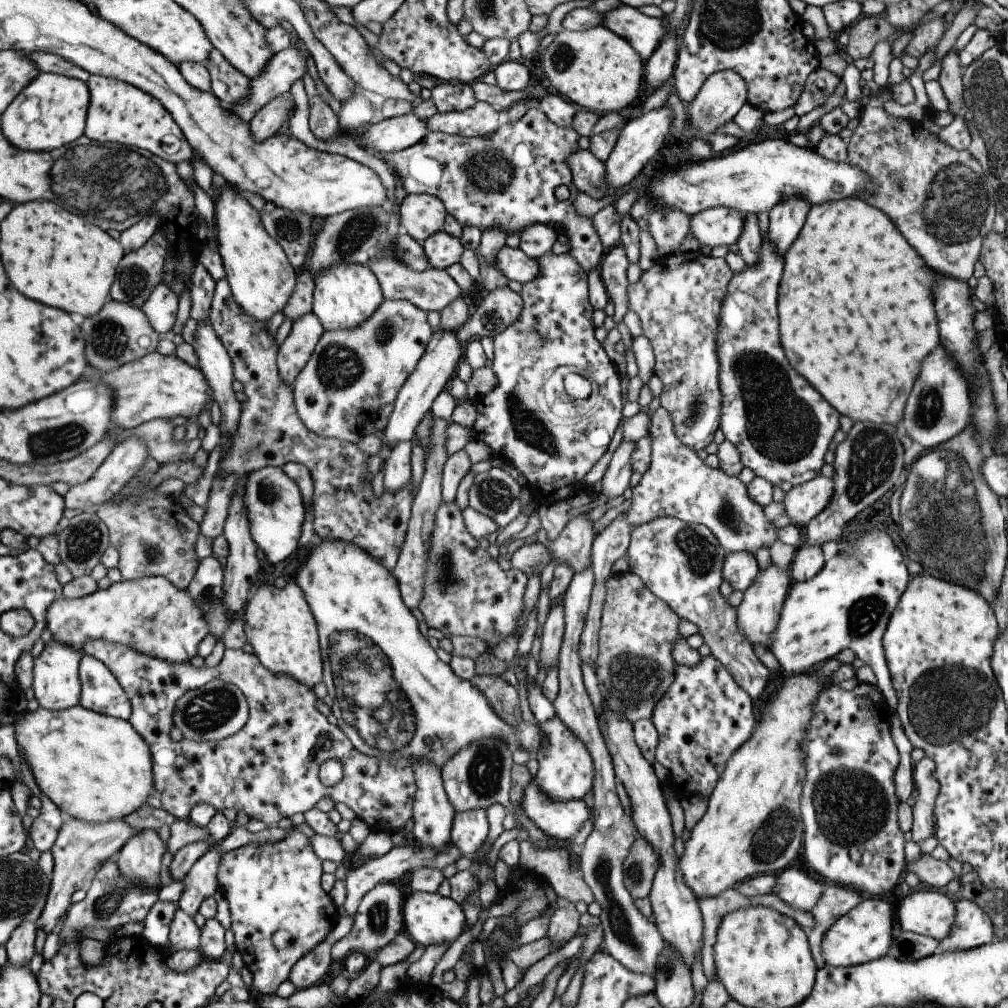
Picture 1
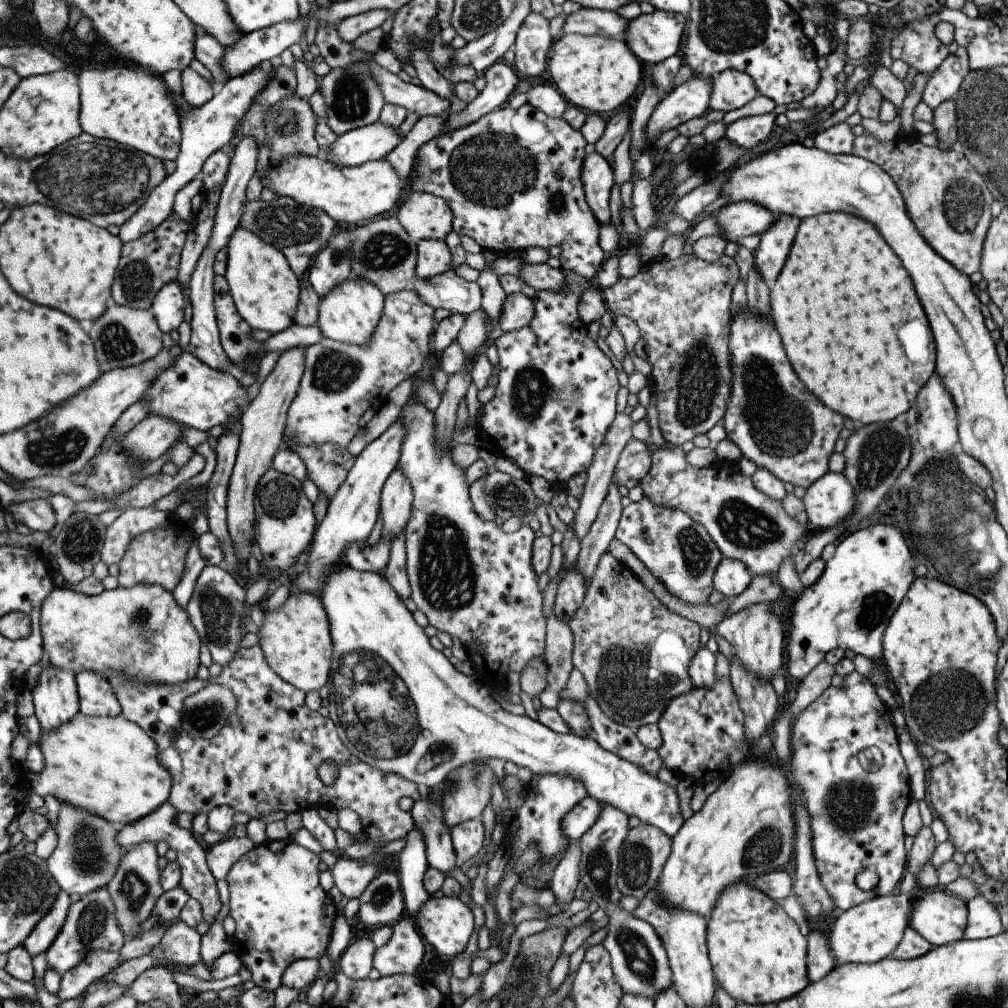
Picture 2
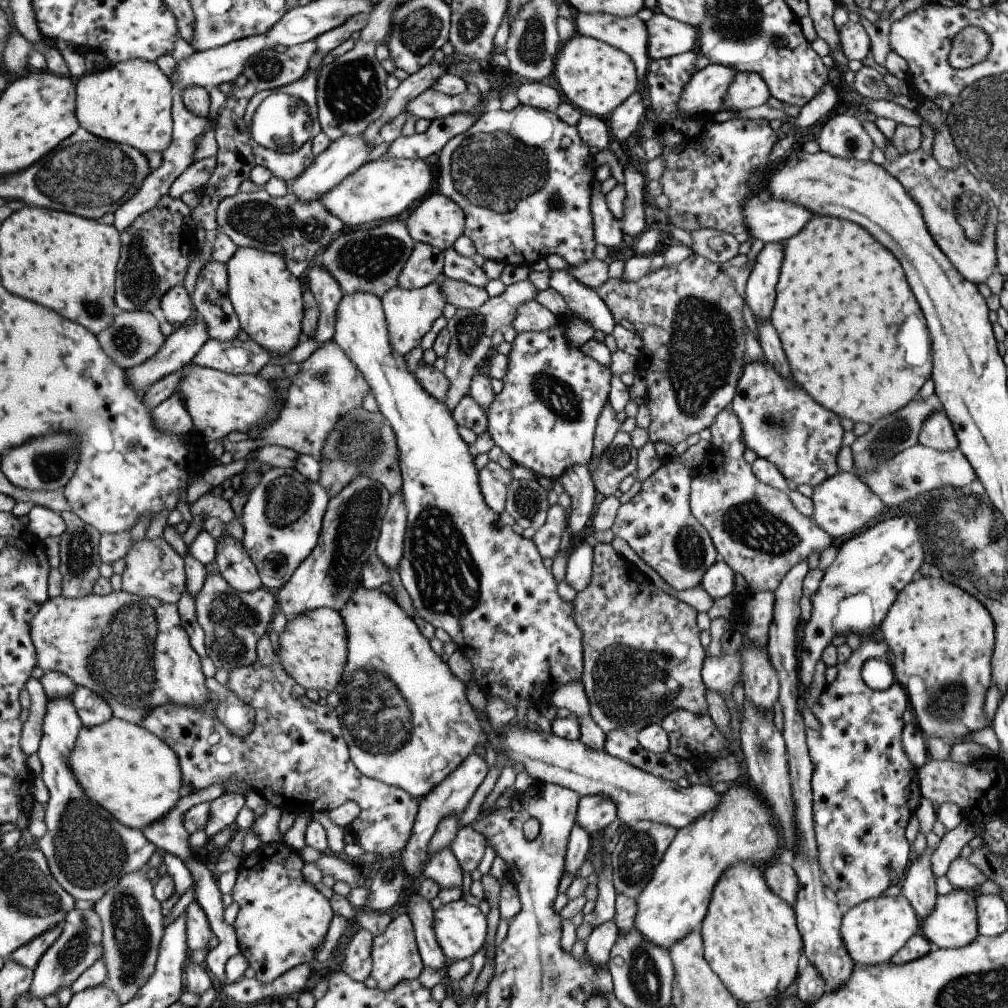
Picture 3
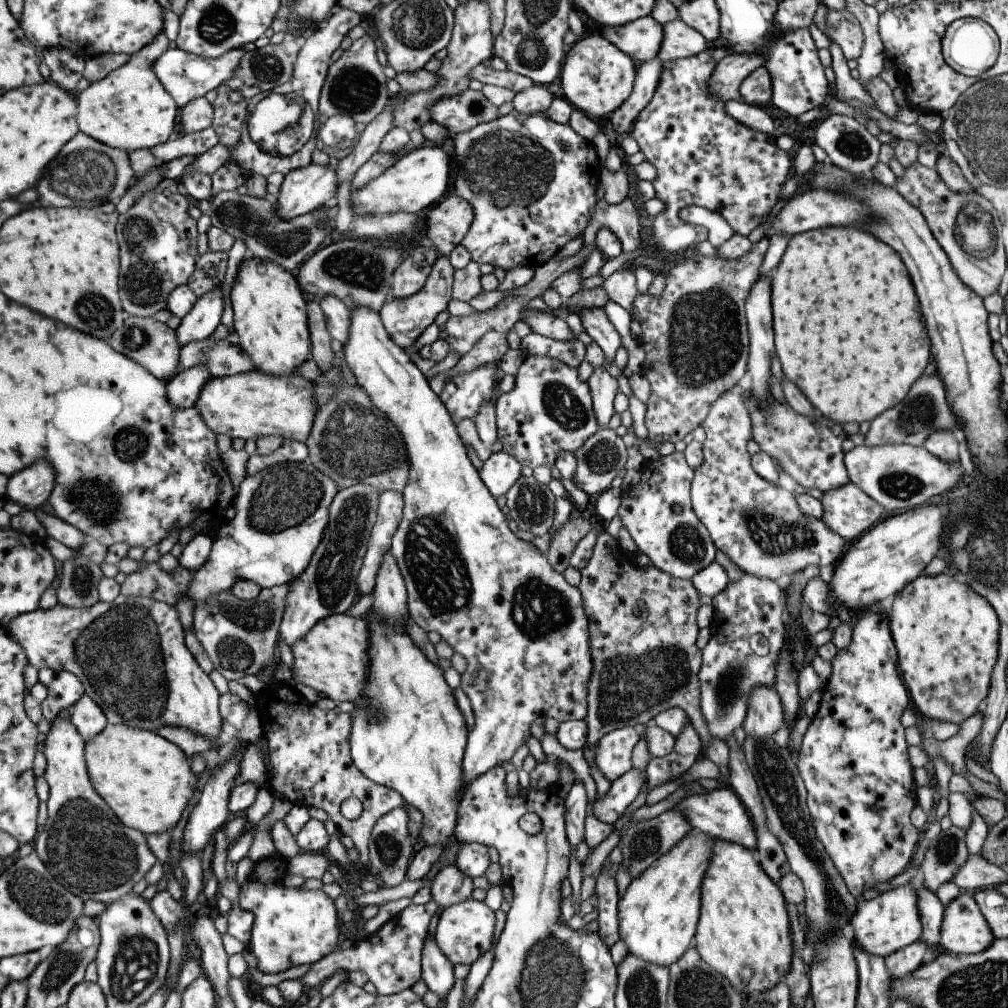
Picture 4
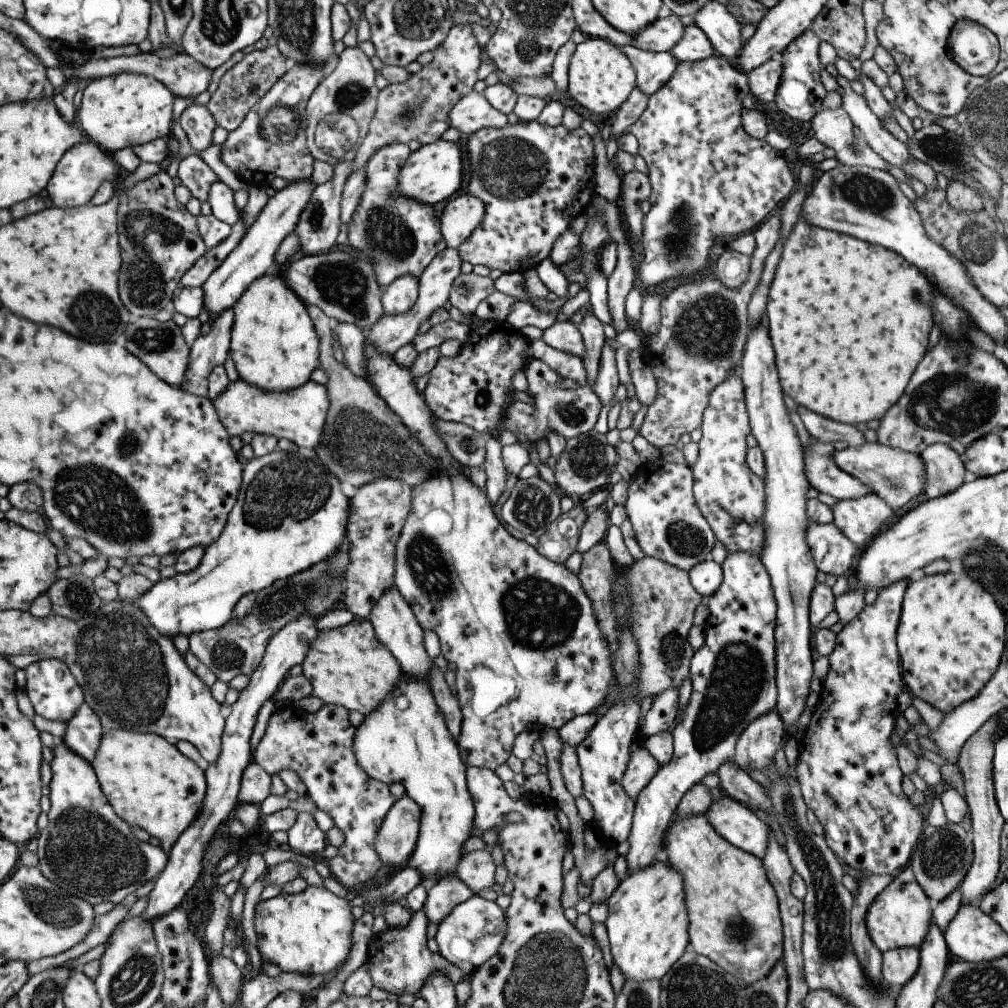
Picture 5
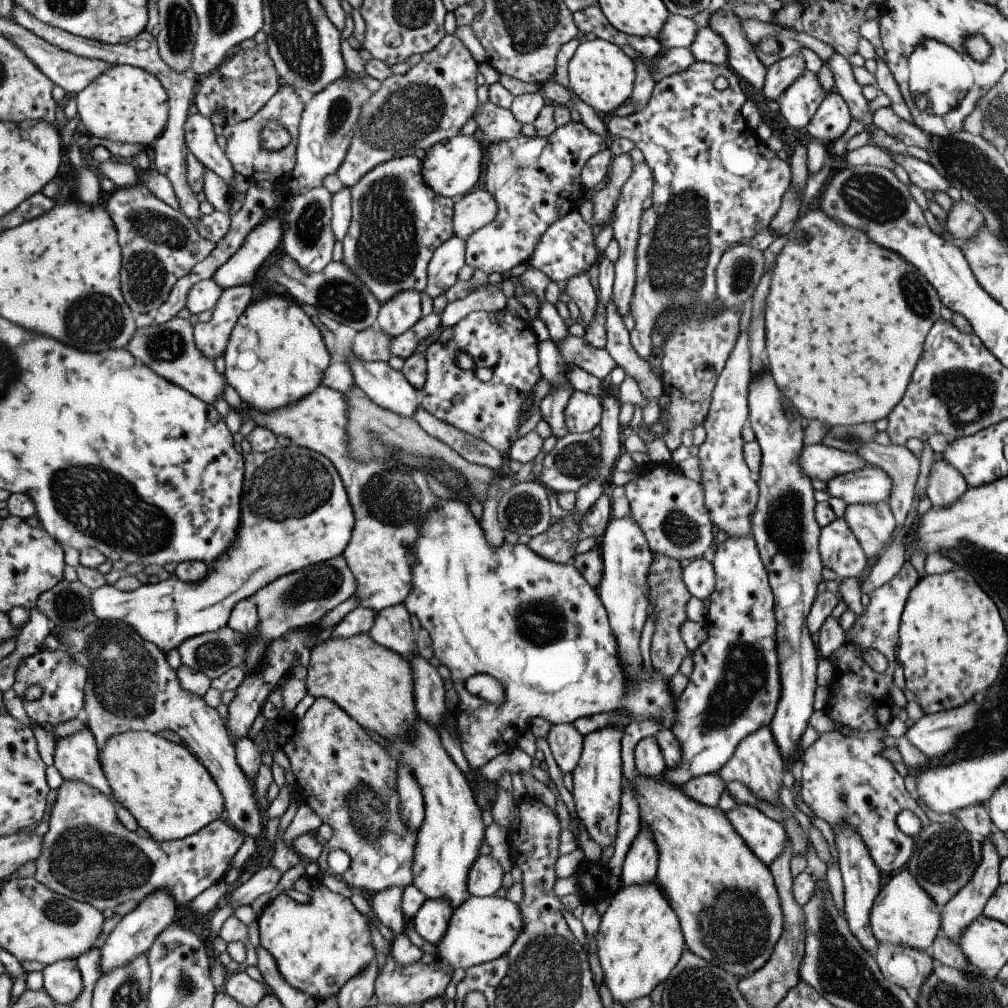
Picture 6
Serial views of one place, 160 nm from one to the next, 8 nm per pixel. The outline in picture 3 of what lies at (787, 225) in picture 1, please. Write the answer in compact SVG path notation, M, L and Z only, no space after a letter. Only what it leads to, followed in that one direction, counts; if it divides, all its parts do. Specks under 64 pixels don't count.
M764 243L752 264L744 286L744 299L755 322L769 319L774 306L774 291L784 259L784 243Z

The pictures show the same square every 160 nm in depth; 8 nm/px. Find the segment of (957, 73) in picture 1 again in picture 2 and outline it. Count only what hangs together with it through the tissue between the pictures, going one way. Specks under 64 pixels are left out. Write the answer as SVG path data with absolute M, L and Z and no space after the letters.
M953 99L945 100L932 110L933 120L931 124L935 129L934 134L937 136L935 140L935 148L945 152L953 148L956 142L956 126L955 126L955 106Z

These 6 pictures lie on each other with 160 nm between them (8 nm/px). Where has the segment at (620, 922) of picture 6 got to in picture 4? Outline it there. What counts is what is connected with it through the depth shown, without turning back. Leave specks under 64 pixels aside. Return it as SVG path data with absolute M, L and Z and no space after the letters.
M691 830L652 862L626 887L618 900L618 935L634 957L657 966L668 967L693 943L700 907L700 884L712 853L712 838L707 833Z

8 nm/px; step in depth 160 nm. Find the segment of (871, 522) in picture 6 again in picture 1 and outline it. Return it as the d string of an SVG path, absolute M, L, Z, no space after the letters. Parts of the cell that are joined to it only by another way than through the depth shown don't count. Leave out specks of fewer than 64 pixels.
M817 475L800 485L792 486L784 494L782 505L790 524L803 528L817 513L825 508L832 497L830 478Z

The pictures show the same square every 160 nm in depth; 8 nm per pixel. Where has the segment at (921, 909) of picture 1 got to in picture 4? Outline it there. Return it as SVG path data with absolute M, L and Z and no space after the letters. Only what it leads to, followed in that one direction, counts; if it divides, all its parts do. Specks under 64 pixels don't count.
M963 892L943 908L939 950L954 955L977 954L995 940L972 893Z

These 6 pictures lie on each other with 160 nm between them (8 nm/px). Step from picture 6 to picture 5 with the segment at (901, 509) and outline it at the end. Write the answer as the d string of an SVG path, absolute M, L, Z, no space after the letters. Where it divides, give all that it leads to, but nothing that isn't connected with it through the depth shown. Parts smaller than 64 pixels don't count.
M801 405L796 406L796 413L811 439L817 439L822 443L833 443L835 440L841 440L848 447L856 447L865 442L862 433L857 431L853 425L838 423L822 417Z

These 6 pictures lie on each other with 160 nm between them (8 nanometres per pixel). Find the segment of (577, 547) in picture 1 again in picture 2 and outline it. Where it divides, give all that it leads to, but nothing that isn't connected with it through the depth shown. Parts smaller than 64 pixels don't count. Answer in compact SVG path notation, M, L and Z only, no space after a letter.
M616 413L615 419L611 422L609 428L605 430L601 445L597 446L596 452L593 452L591 464L589 464L587 470L585 470L586 482L583 488L583 494L581 494L581 498L579 498L579 508L575 510L573 524L571 524L571 526L573 526L573 536L575 536L575 538L583 538L583 536L587 534L589 526L593 523L593 520L597 515L597 510L599 509L601 502L603 502L605 494L607 494L607 486L609 486L609 482L612 479L613 468L615 468L617 458L619 458L619 454L621 454L623 448L627 445L627 440L632 438L631 426L632 423L629 416L625 416L623 413Z

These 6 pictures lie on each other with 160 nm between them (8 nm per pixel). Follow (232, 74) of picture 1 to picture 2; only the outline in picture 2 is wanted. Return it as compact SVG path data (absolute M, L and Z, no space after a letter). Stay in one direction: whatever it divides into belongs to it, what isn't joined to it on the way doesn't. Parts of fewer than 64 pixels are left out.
M195 26L196 41L195 41L195 58L211 73L213 87L224 83L227 78L223 68L221 68L221 54L223 54L223 48L219 45L219 42L207 34L201 26Z

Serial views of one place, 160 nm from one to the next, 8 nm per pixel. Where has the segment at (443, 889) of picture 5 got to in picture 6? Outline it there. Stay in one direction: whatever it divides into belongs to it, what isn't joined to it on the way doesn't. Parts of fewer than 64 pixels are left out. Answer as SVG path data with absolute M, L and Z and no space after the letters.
M444 898L425 899L410 918L417 934L429 944L436 944L444 936L452 913L450 902Z

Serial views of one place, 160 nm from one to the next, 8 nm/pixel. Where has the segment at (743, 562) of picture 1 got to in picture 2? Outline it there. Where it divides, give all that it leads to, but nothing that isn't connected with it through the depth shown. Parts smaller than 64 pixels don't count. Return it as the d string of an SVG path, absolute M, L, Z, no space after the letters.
M722 557L712 575L712 586L725 599L733 599L747 588L752 580L743 562Z

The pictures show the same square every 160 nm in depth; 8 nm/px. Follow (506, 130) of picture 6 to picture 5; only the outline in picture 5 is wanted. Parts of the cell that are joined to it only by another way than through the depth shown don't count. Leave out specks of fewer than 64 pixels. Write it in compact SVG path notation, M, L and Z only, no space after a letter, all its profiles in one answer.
M472 90L464 94L447 113L448 126L460 133L471 134L480 128L501 128L507 117L495 110L481 93Z

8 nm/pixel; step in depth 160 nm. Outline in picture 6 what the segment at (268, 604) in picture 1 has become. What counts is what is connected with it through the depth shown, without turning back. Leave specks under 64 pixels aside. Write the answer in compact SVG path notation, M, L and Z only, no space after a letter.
M368 633L356 634L347 638L329 637L313 645L309 651L306 677L303 681L306 686L306 694L310 694L315 699L317 697L328 698L355 722L362 725L363 729L373 730L388 742L397 737L406 739L412 731L412 724L417 718L412 698L412 670L401 655L379 646Z

